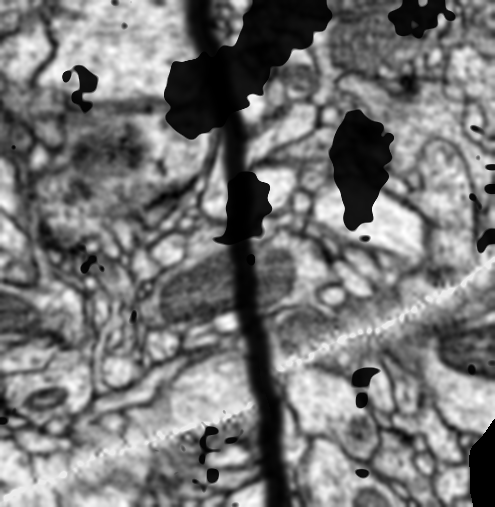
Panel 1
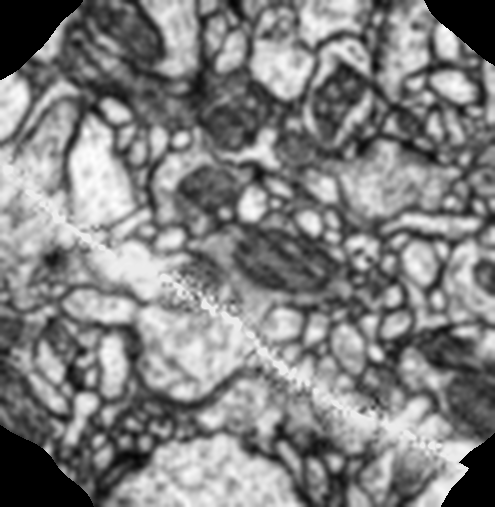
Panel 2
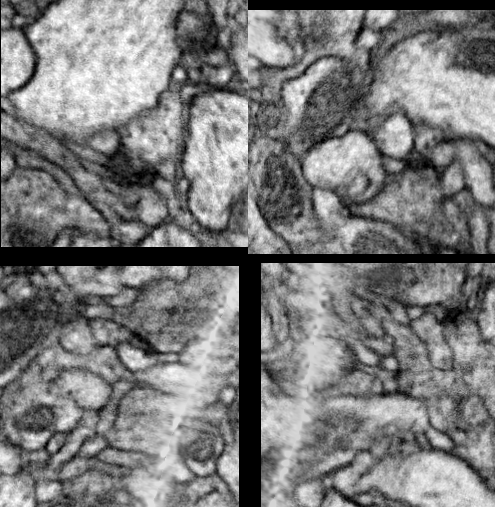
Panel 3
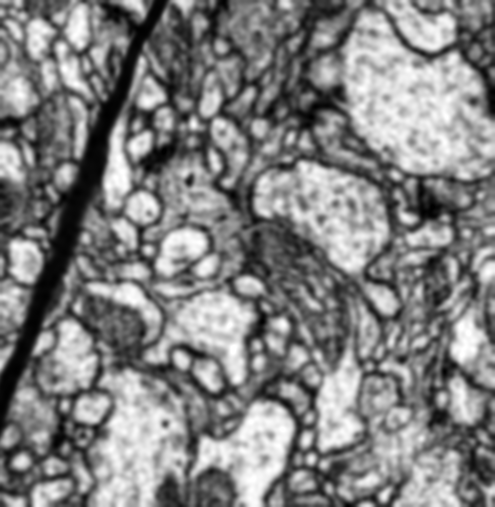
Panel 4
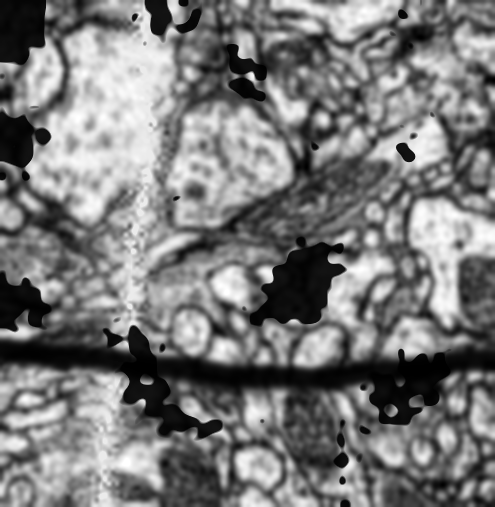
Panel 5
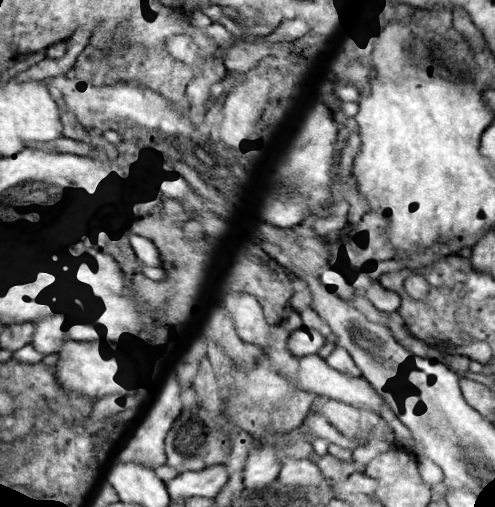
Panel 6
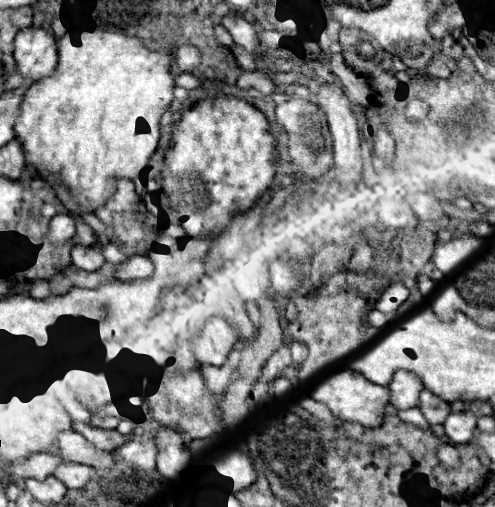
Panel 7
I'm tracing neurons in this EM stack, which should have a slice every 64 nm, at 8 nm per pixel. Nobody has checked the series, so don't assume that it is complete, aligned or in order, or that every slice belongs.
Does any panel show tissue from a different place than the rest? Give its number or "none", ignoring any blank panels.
none

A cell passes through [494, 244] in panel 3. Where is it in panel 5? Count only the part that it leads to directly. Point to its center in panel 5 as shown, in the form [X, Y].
[487, 490]

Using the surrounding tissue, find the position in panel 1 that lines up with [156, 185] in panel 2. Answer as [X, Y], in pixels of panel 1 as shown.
[311, 251]

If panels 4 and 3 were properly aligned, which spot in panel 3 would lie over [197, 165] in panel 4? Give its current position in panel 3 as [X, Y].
[157, 303]

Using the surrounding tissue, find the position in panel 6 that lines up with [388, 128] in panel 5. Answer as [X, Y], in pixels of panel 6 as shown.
[179, 101]

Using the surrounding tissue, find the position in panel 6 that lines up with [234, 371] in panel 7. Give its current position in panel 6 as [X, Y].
[226, 338]

